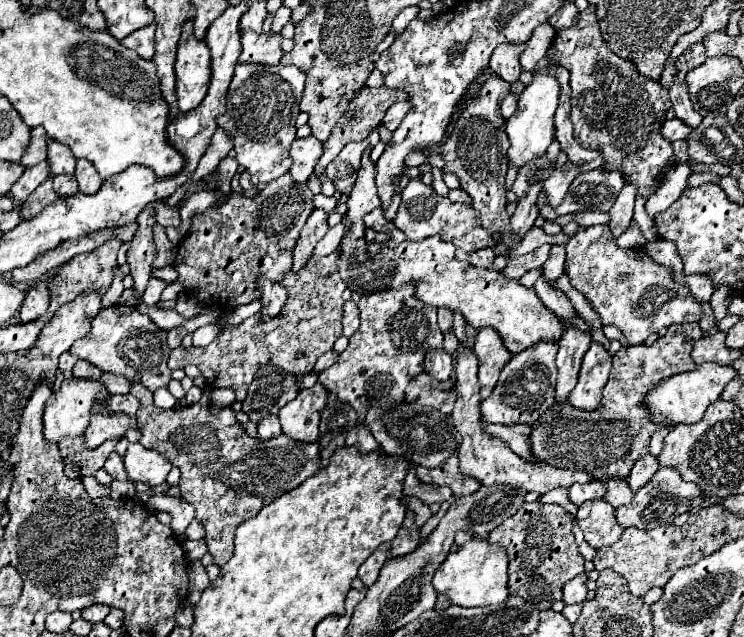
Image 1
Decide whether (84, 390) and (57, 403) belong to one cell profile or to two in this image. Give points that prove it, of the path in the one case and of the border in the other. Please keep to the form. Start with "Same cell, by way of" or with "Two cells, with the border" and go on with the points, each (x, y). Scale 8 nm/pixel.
Same cell, by way of (71, 395)

